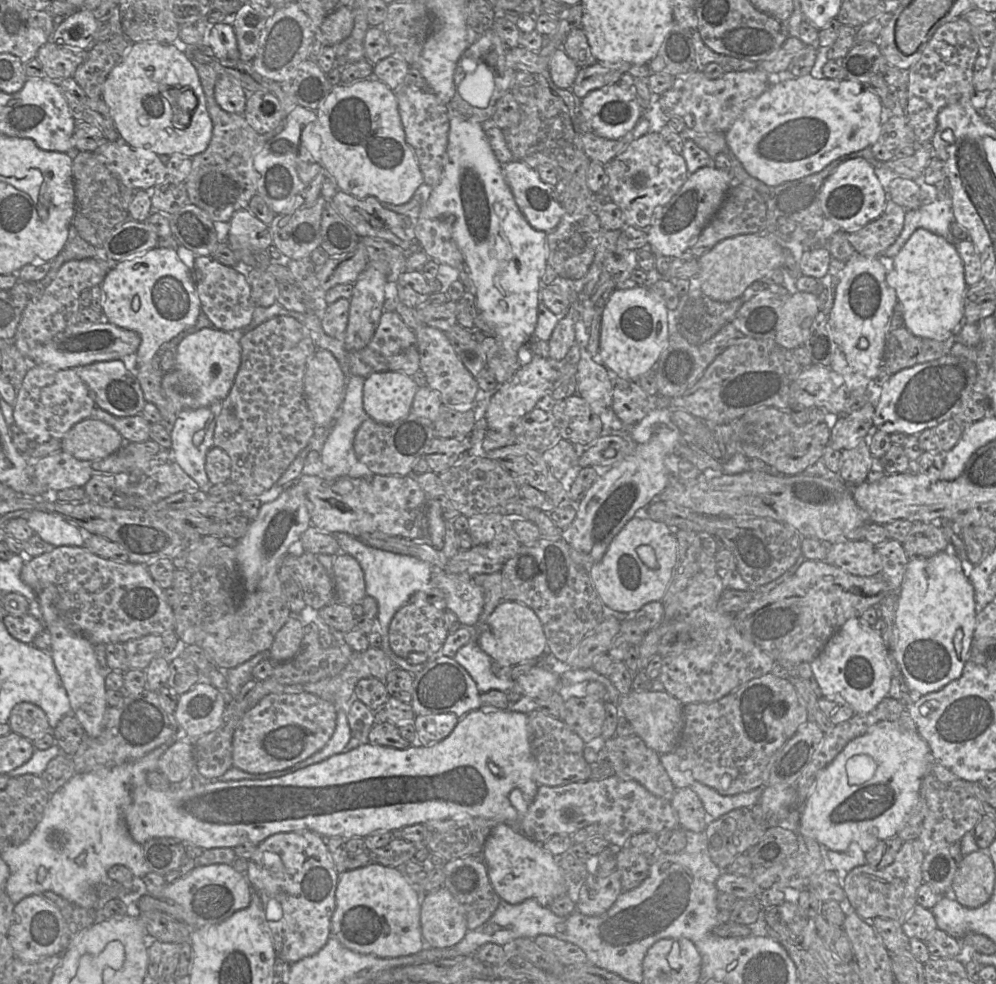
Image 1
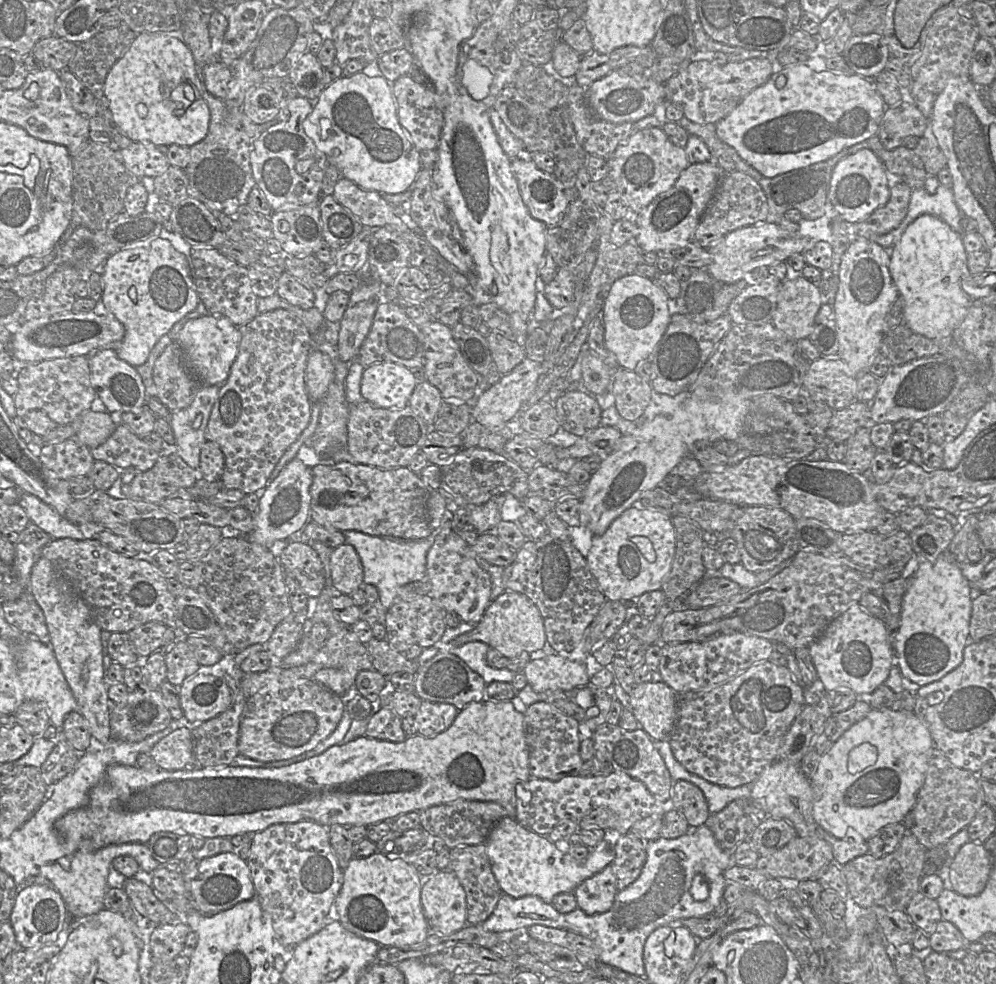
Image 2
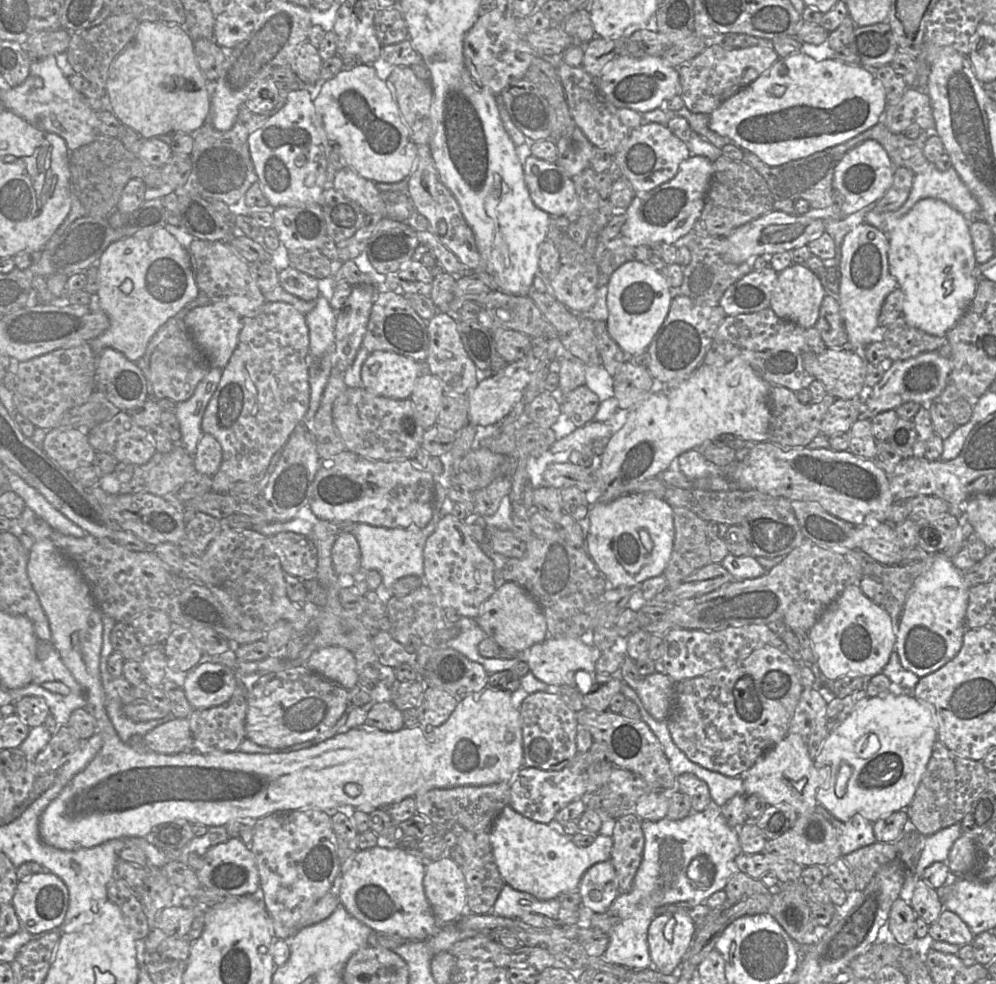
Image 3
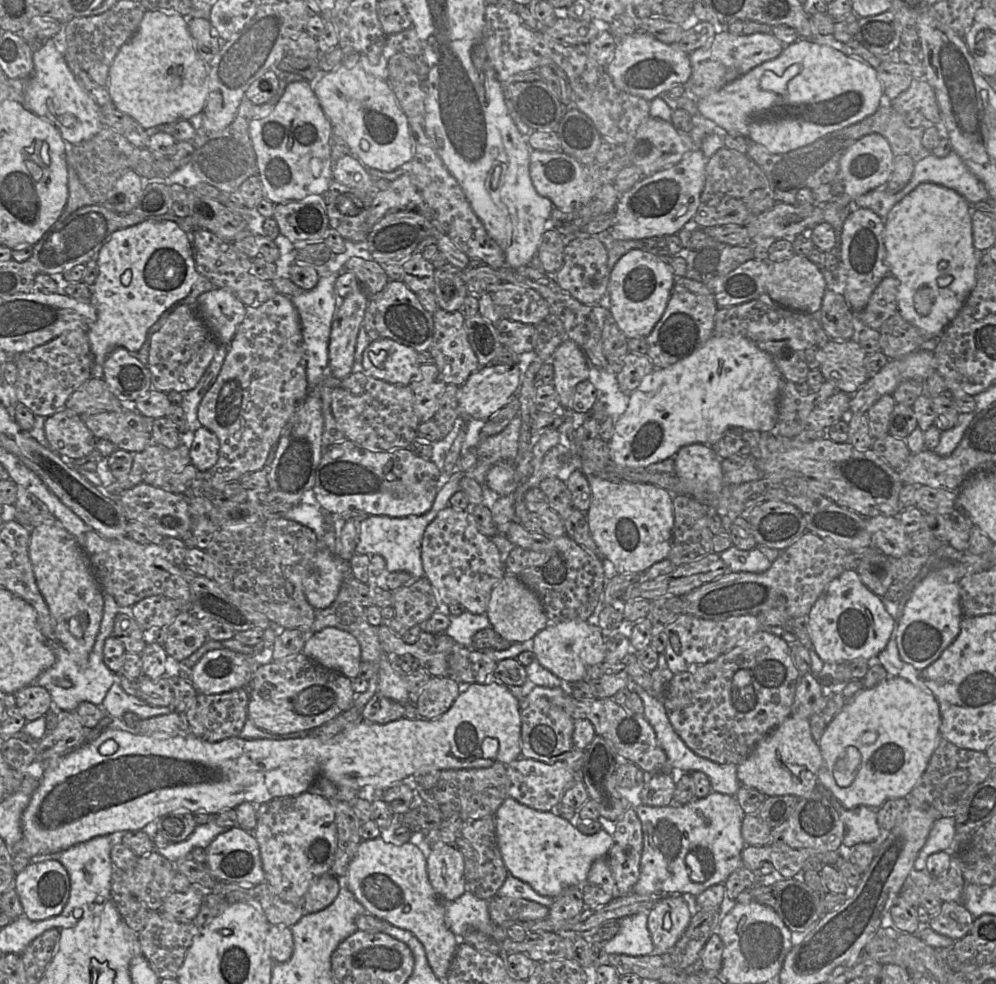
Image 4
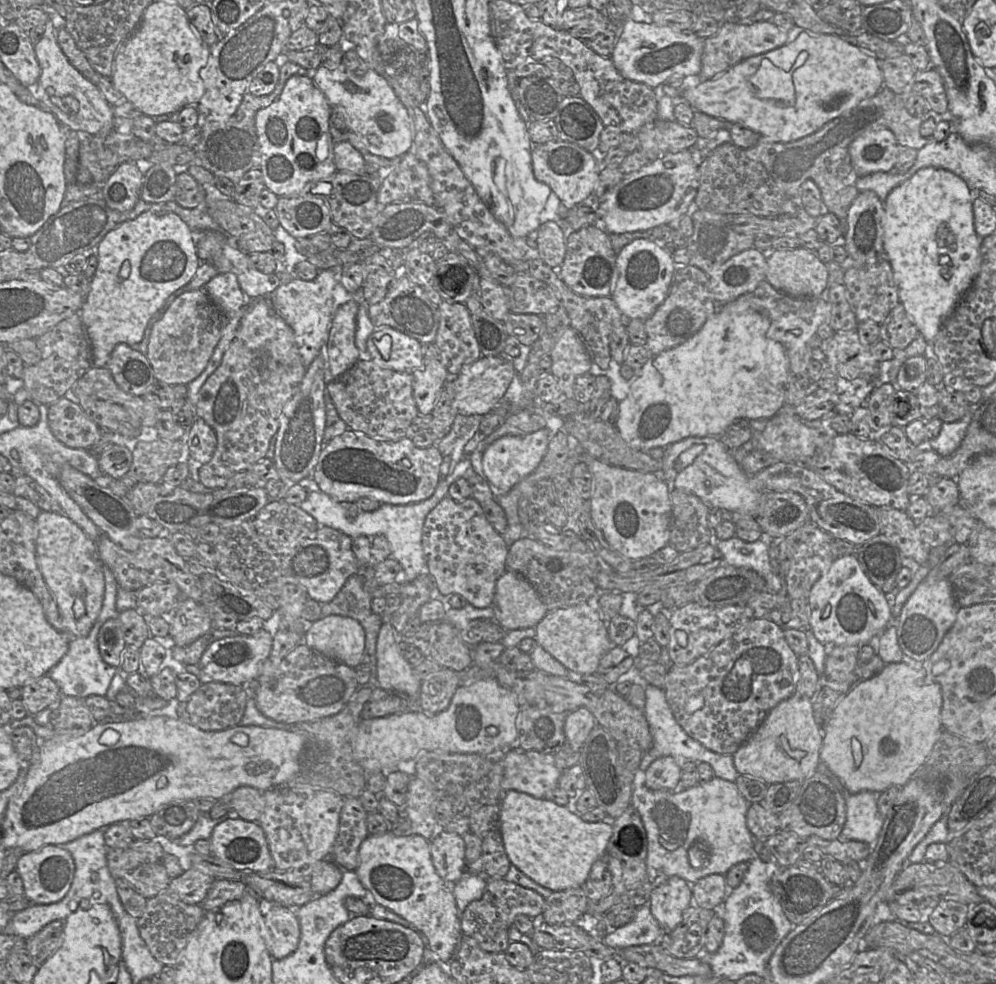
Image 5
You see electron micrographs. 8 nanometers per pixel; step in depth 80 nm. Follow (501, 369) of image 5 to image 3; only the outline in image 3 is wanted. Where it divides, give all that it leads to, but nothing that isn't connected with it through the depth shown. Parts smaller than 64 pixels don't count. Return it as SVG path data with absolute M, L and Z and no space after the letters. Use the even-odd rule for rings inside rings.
M531 351L527 357L509 363L500 372L492 375L477 384L467 395L469 420L475 425L500 424L513 409L515 404L523 399L531 373L534 370L534 357Z

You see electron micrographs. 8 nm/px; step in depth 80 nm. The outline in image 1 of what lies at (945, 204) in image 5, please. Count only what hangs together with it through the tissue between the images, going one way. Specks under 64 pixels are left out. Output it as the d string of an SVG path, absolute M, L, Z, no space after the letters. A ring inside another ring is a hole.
M924 228L917 229L891 260L883 260L886 269L887 284L895 291L897 301L904 307L906 328L915 336L944 340L955 333L963 324L967 285L963 261L956 246L945 238Z

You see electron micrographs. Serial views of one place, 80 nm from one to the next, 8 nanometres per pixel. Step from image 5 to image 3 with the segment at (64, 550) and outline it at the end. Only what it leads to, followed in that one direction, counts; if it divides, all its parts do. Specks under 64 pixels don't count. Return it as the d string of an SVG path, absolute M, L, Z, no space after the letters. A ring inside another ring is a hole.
M49 538L34 542L28 552L27 572L48 618L52 643L64 665L82 687L87 700L86 708L96 719L96 731L103 742L118 735L106 712L106 694L100 675L103 615L93 600L88 585Z

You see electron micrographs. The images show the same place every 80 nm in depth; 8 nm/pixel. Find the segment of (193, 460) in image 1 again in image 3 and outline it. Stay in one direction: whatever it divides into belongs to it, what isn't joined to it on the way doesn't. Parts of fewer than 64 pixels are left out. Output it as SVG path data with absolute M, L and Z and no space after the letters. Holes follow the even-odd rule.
M210 366L193 395L177 403L175 407L175 415L180 425L181 445L192 457L203 434L201 422L204 411L217 389L221 374L220 368Z

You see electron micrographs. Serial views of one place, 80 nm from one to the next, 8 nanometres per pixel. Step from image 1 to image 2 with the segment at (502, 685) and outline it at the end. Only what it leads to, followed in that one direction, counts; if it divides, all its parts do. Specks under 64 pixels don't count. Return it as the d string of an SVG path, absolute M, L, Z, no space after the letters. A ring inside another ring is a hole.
M470 641L460 646L453 646L450 652L478 673L486 684L495 681L512 683L514 672L509 669L493 668L487 663L486 654L489 648L484 642Z

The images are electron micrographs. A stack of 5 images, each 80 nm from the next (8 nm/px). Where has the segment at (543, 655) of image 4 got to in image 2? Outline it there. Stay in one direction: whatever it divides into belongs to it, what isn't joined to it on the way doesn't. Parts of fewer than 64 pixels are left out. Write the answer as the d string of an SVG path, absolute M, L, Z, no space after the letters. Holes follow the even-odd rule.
M556 652L539 659L531 659L523 673L536 692L561 690L570 692L587 688L591 677L585 663L571 660Z

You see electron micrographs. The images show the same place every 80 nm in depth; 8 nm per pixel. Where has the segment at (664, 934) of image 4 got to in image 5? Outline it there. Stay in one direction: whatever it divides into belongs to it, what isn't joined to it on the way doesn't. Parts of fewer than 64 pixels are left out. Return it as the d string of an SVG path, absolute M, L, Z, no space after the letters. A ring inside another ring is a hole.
M672 876L652 890L649 905L664 933L668 933L681 923L684 911L693 905L692 885Z

